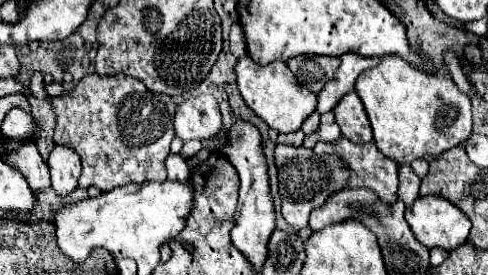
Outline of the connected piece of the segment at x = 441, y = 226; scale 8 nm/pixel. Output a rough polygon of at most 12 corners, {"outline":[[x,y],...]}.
{"outline":[[419,196],[405,210],[415,238],[453,250],[469,218],[441,196]]}

